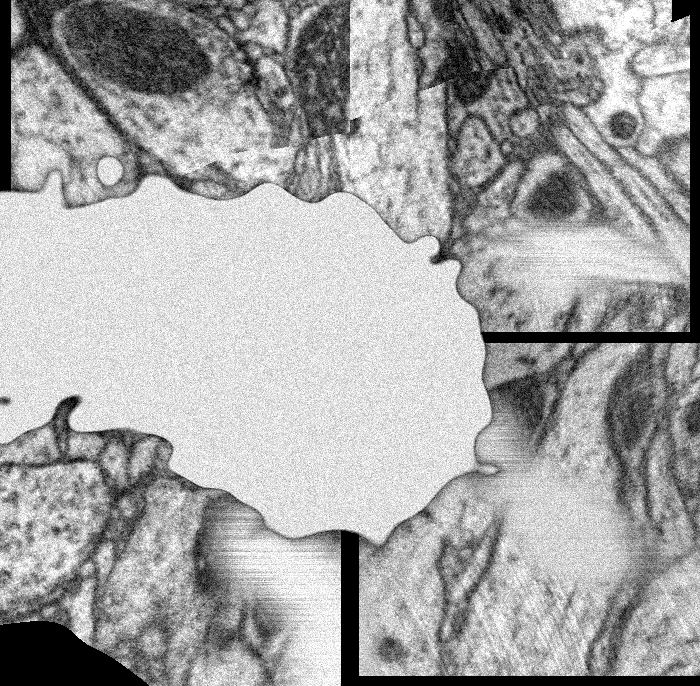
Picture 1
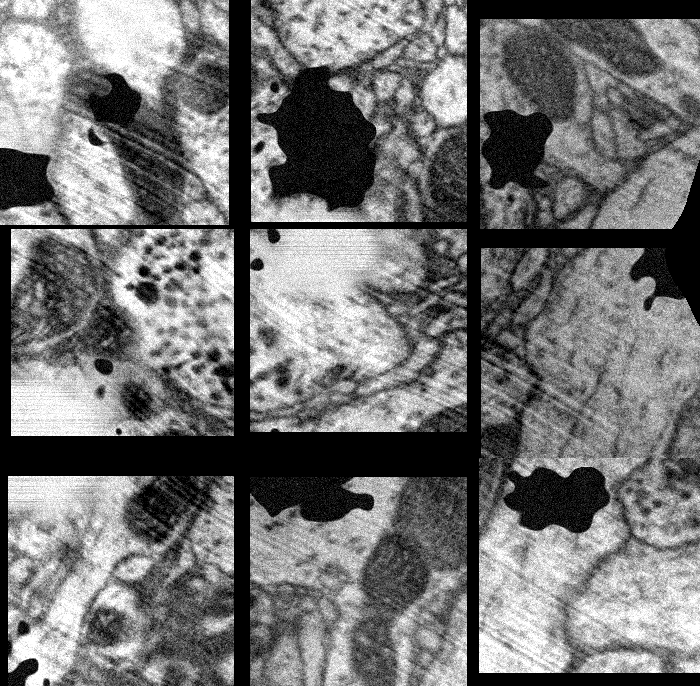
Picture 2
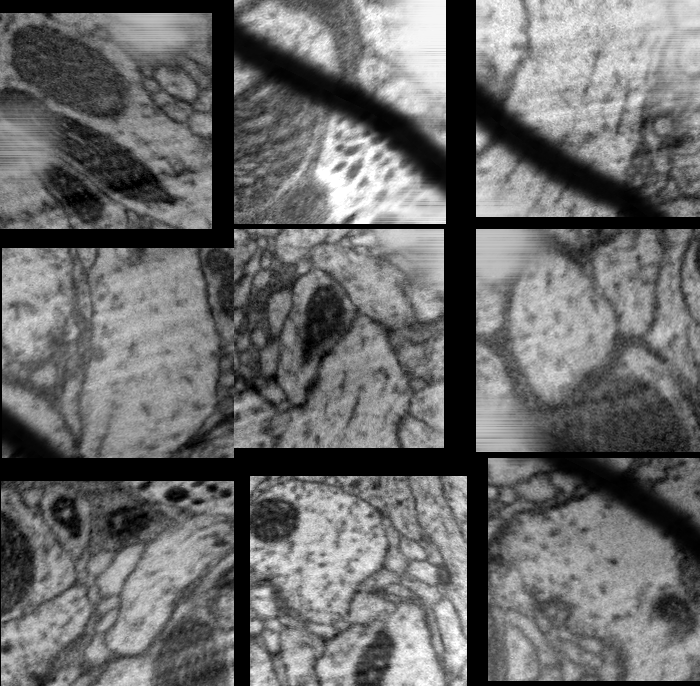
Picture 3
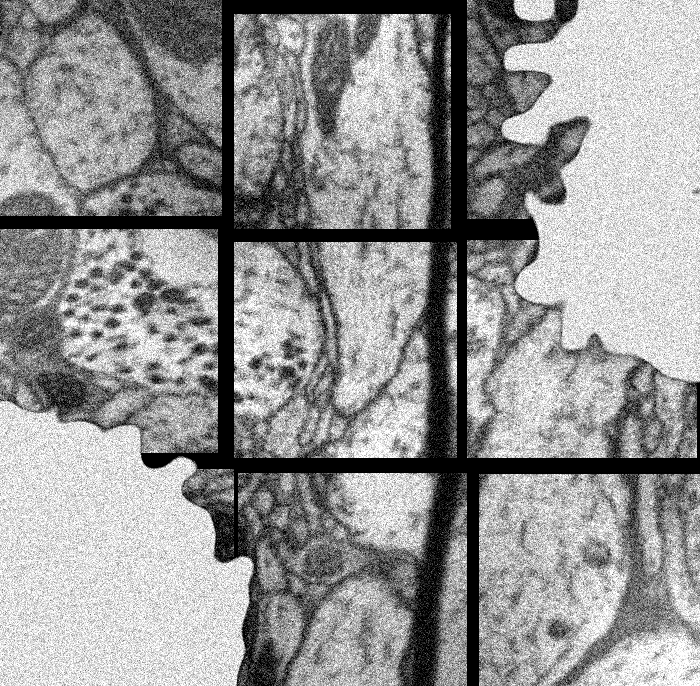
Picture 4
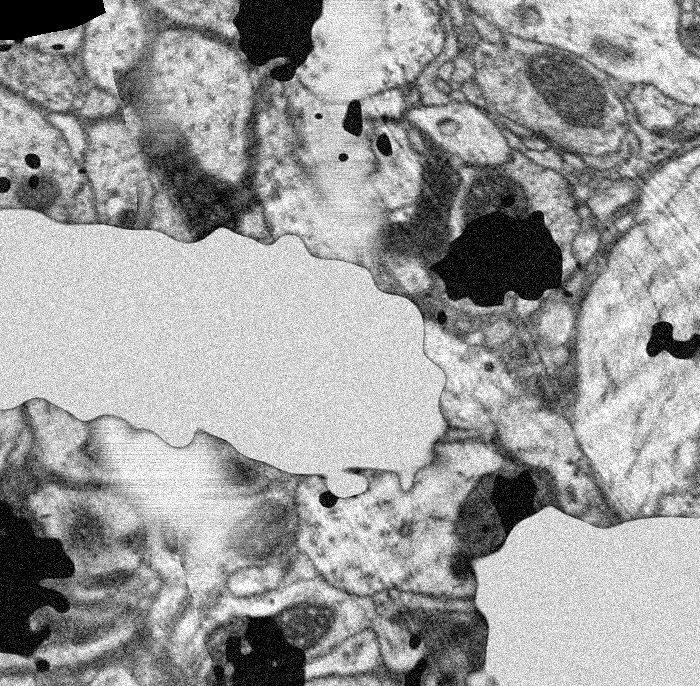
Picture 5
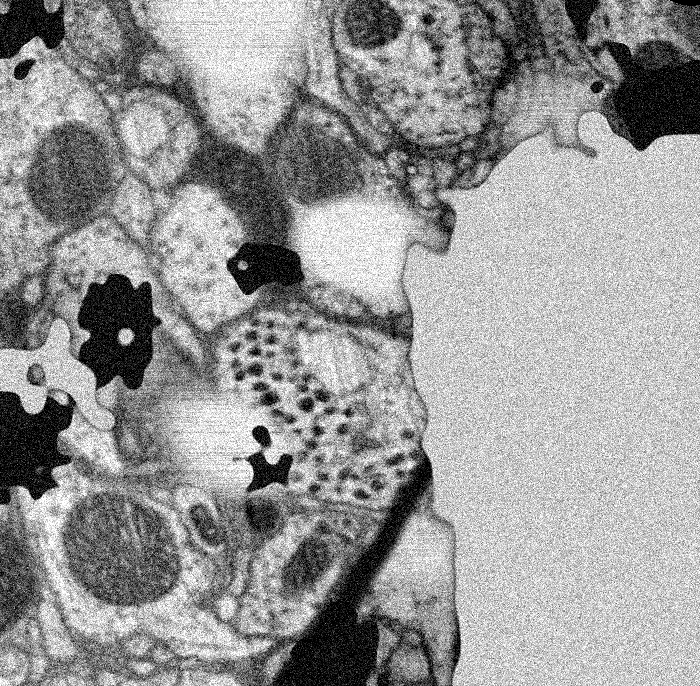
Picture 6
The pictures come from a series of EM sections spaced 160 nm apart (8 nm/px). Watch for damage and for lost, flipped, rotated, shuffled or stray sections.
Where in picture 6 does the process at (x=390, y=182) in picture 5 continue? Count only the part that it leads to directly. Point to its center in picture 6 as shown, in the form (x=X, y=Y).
(x=429, y=181)

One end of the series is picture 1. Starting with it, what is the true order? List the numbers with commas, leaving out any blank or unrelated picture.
1, 4, 3, 6, 2, 5

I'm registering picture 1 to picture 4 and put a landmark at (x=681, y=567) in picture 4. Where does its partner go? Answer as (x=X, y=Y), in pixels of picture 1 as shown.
(x=697, y=510)

